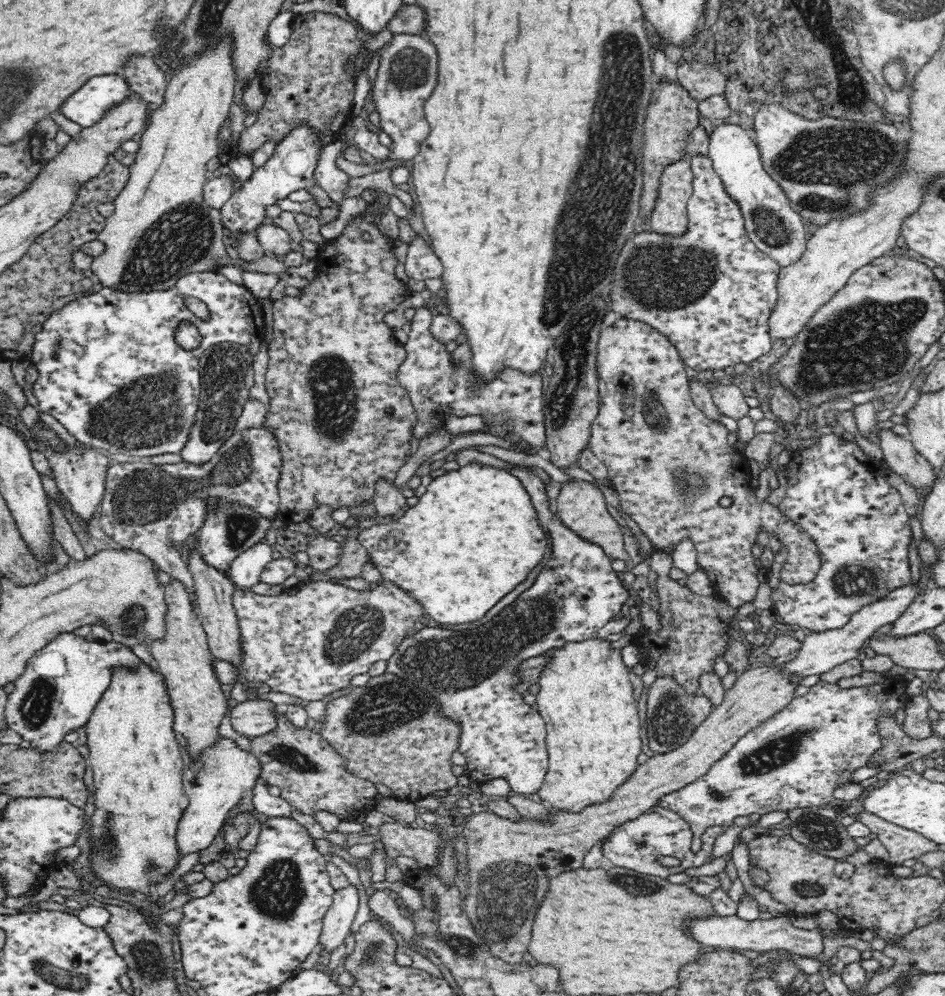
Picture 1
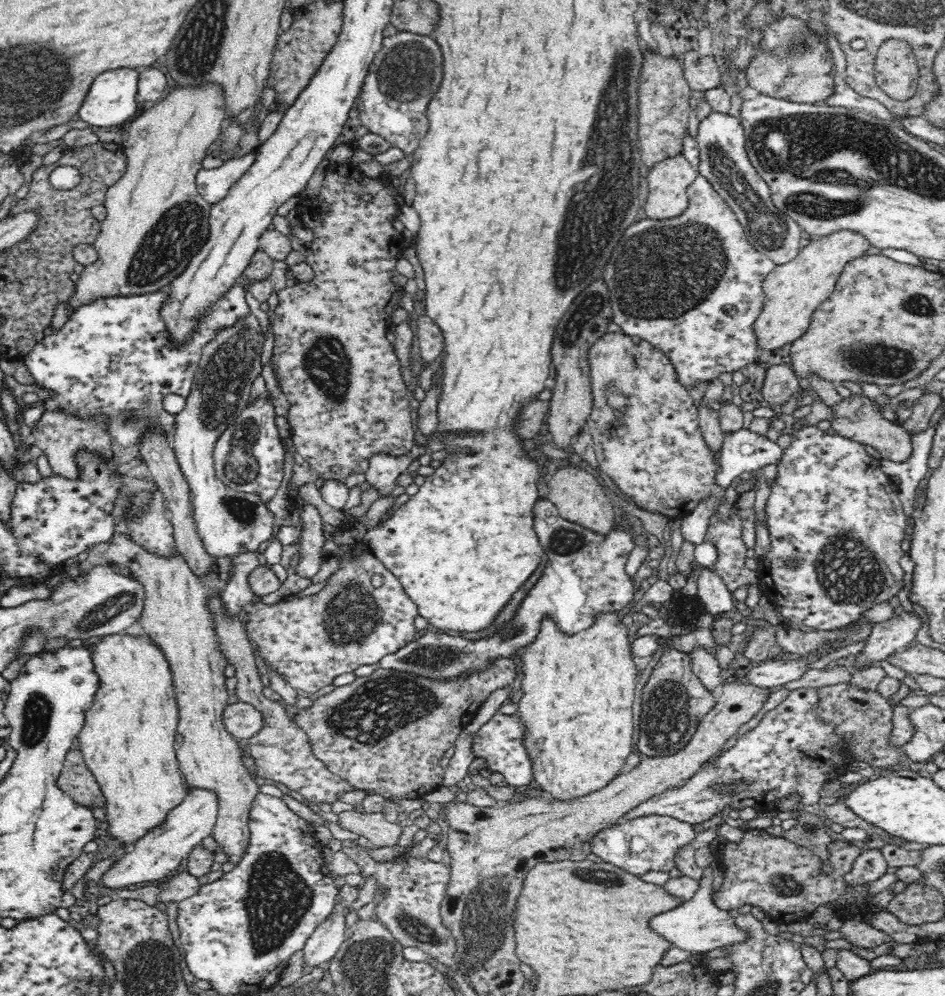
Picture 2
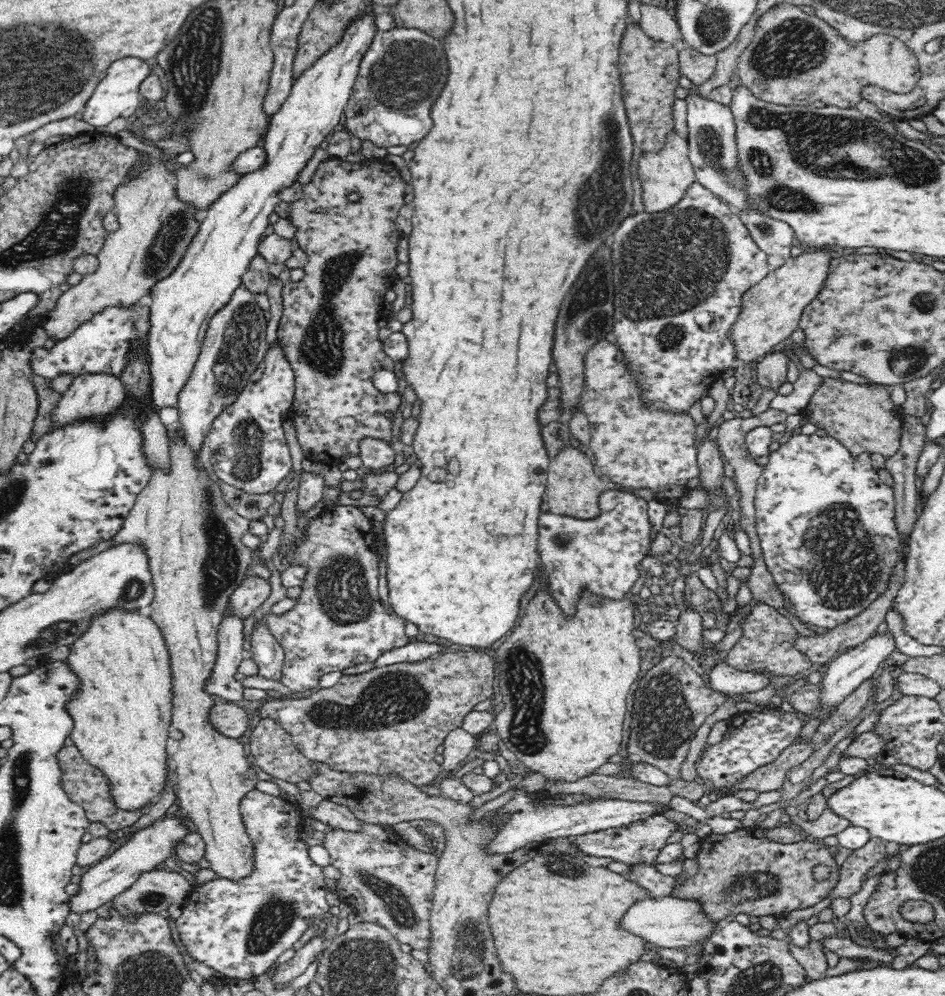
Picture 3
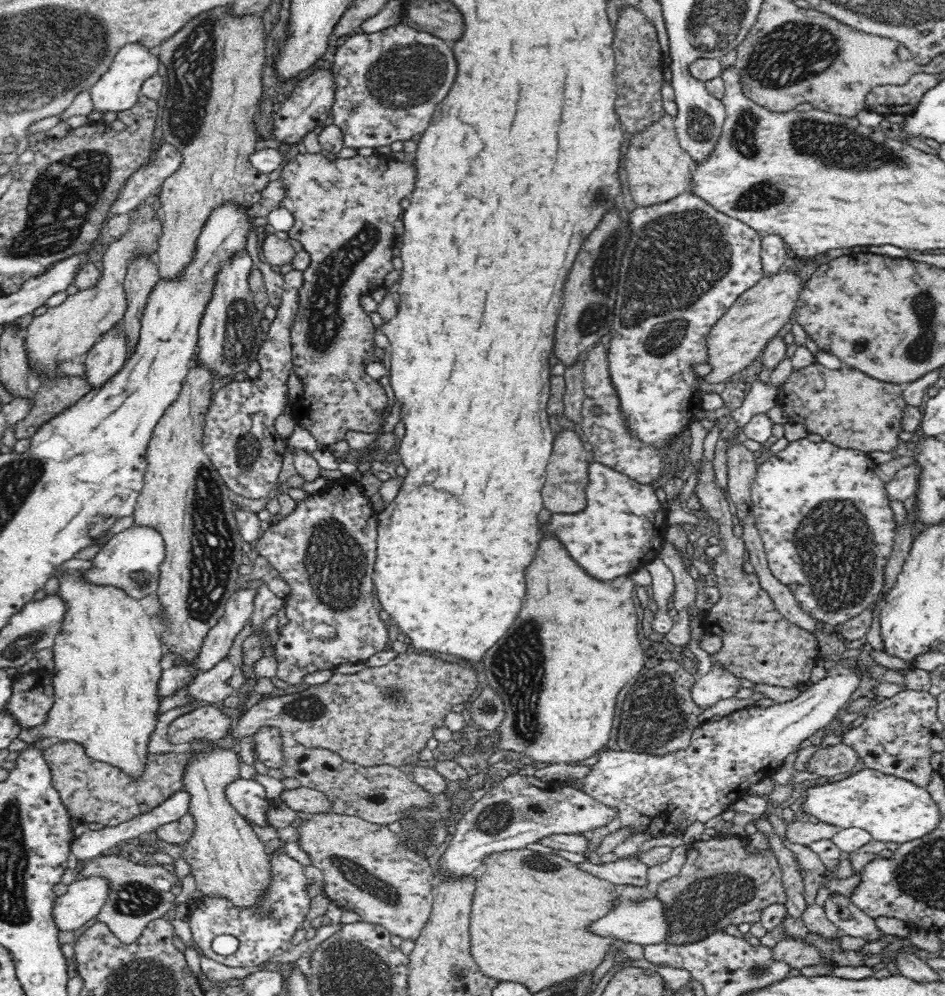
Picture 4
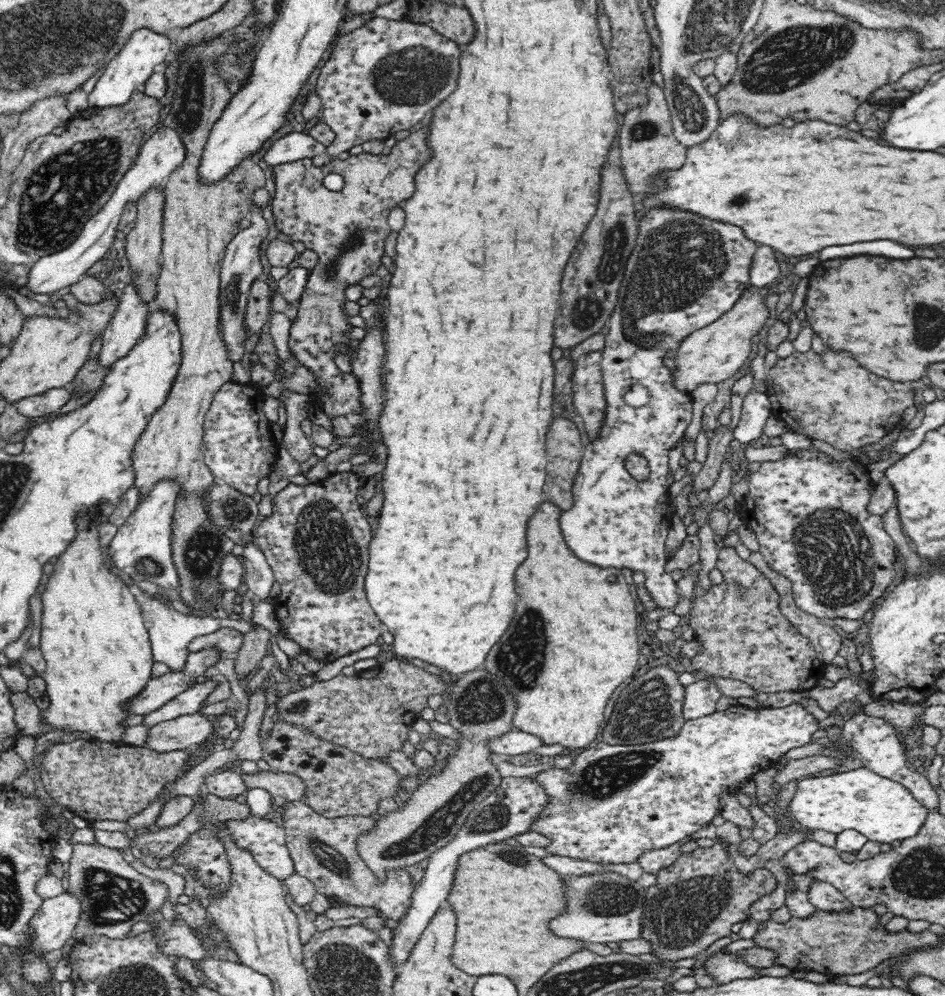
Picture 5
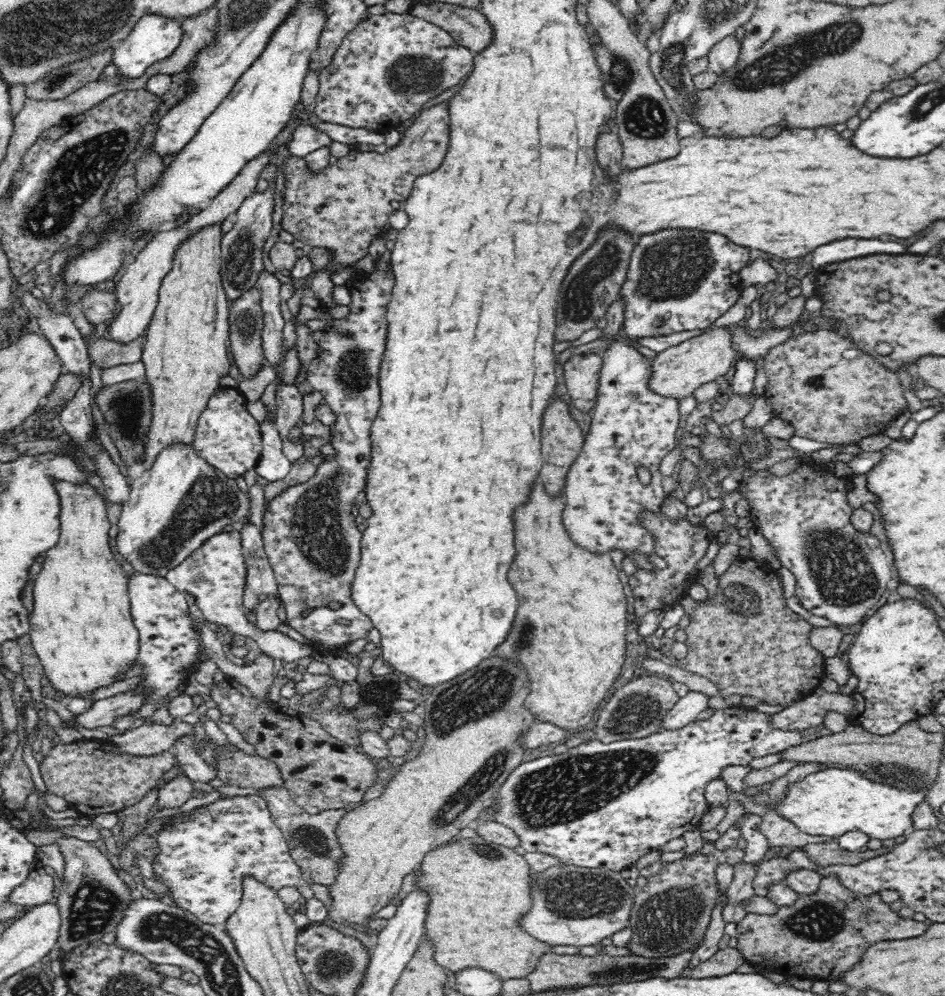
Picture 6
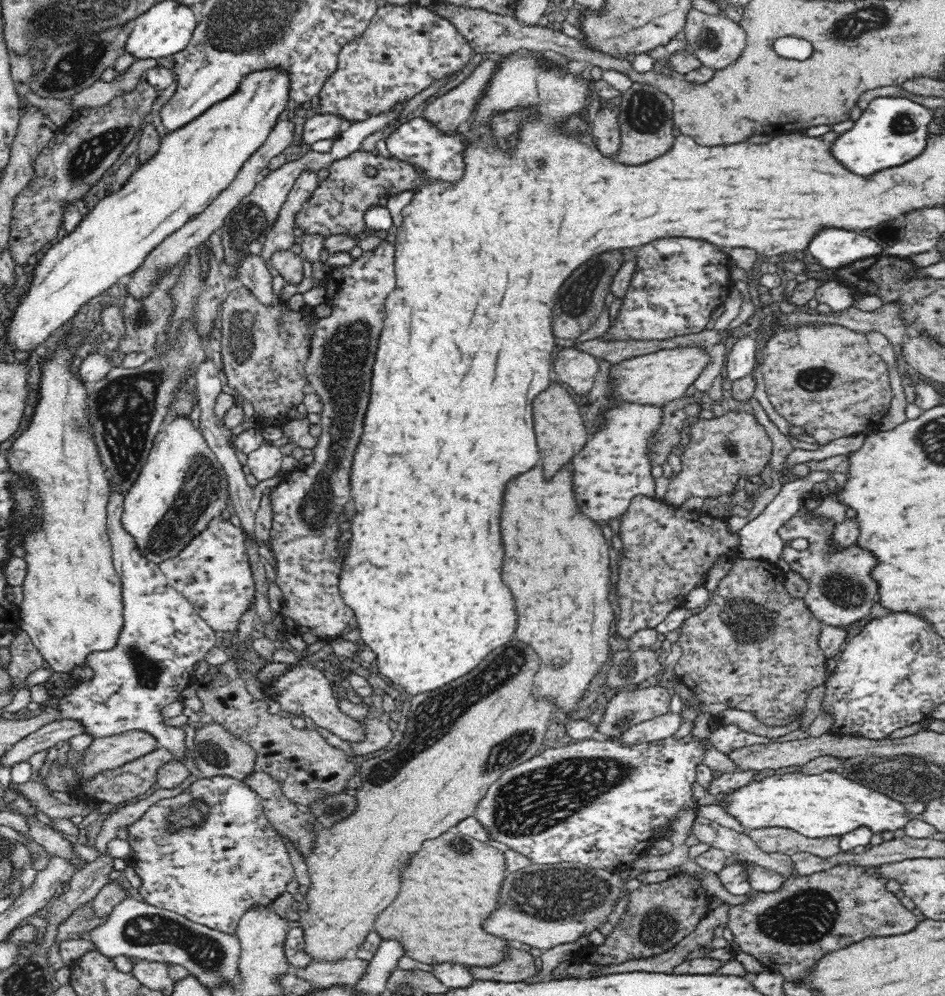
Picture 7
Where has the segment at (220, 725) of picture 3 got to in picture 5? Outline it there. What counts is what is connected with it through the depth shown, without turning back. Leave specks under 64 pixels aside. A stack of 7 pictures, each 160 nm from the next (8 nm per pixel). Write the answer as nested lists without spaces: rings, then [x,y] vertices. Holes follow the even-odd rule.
[[[198,713],[156,724],[148,730],[146,747],[158,753],[200,746],[213,733],[212,722]]]

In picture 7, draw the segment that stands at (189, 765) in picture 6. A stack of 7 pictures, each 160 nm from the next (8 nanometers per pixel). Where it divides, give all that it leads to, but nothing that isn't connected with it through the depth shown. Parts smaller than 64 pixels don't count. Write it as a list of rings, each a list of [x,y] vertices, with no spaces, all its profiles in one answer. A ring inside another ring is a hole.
[[[111,492],[107,504],[107,531],[112,545],[112,560],[122,587],[124,626],[116,634],[116,646],[86,655],[84,666],[92,669],[92,678],[81,680],[77,686],[63,688],[58,695],[48,692],[48,699],[39,704],[38,713],[55,708],[58,716],[56,719],[82,723],[83,734],[90,735],[92,739],[118,736],[136,730],[146,732],[157,741],[158,747],[169,750],[176,760],[183,762],[185,730],[164,726],[161,711],[164,706],[183,699],[183,691],[192,684],[195,666],[204,661],[210,648],[219,644],[220,635],[196,614],[188,599],[168,582],[159,565],[140,552],[136,539],[126,532],[121,521],[124,499],[122,493]]]

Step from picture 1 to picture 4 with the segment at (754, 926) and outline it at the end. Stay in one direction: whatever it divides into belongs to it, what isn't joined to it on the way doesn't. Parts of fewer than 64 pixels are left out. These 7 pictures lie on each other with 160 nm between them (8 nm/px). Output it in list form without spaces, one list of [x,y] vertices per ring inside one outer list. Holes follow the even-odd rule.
[[[631,884],[617,885],[616,902],[608,910],[608,914],[600,916],[592,922],[590,930],[598,936],[618,938],[624,943],[641,945],[665,943],[668,934],[668,923],[662,911],[662,902],[656,897],[656,892],[647,886],[632,886]]]

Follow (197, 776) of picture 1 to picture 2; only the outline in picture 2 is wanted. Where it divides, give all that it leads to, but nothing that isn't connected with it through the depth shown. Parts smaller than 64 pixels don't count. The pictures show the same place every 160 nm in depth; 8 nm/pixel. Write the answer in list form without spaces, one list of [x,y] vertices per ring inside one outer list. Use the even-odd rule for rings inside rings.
[[[200,789],[187,791],[185,800],[168,812],[166,820],[148,830],[144,836],[140,836],[101,878],[93,881],[93,885],[102,884],[108,889],[120,890],[130,884],[166,878],[178,869],[180,860],[184,860],[196,844],[201,844],[202,838],[211,835],[217,813],[218,804],[214,793]]]

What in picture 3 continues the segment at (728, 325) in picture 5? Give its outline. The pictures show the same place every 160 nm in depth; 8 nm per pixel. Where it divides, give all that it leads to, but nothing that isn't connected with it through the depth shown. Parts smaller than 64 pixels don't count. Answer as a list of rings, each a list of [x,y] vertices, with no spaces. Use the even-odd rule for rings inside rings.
[[[816,249],[811,254],[805,252],[790,258],[781,267],[771,269],[758,284],[744,292],[738,319],[726,332],[734,345],[737,362],[748,364],[758,360],[790,339],[790,334],[799,327],[804,308],[824,286],[828,266],[833,259],[831,255],[830,250]]]

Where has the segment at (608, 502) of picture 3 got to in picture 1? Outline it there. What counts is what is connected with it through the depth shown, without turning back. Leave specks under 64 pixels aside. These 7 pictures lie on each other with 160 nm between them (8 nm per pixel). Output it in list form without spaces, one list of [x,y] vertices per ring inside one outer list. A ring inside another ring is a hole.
[[[515,469],[511,472],[522,480],[532,496],[534,508],[538,510],[538,520],[542,532],[552,539],[552,557],[538,575],[532,588],[522,592],[514,604],[504,608],[492,622],[474,630],[440,630],[440,626],[430,625],[406,637],[397,651],[387,660],[387,672],[410,681],[422,691],[440,701],[442,713],[460,723],[461,734],[459,751],[466,757],[465,770],[474,785],[492,778],[505,778],[511,792],[534,794],[540,790],[548,770],[548,751],[545,747],[546,728],[542,716],[523,702],[523,696],[513,692],[511,687],[521,683],[515,676],[519,665],[526,658],[544,655],[544,652],[559,648],[566,643],[588,640],[597,635],[598,630],[625,612],[625,602],[629,598],[627,585],[612,569],[614,558],[608,556],[599,544],[582,538],[578,532],[568,528],[557,511],[550,509],[550,498],[544,483],[532,469]]]

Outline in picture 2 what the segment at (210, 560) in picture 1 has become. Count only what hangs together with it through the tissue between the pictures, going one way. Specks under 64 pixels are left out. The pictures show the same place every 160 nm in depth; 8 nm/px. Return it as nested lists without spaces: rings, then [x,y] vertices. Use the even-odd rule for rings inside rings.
[[[250,312],[241,317],[236,325],[222,328],[212,341],[202,346],[198,370],[192,380],[192,388],[185,398],[184,409],[174,415],[174,451],[182,469],[183,475],[188,481],[192,494],[192,509],[195,524],[203,545],[211,556],[230,556],[230,554],[242,554],[259,552],[262,547],[272,538],[274,532],[274,516],[270,513],[263,500],[254,493],[240,494],[237,490],[226,486],[215,473],[213,466],[213,448],[218,436],[232,424],[232,420],[244,410],[248,404],[254,378],[260,376],[262,358],[262,346],[264,342],[264,331],[260,320]]]

